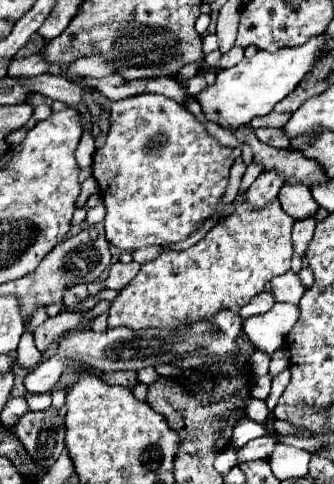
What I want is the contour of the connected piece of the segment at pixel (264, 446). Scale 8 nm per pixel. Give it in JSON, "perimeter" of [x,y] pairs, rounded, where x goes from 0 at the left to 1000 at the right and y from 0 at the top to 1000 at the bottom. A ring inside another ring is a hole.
{"perimeter":[[[784,901],[784,905],[760,905],[749,909],[731,926],[719,926],[707,938],[713,938],[713,955],[731,955],[731,950],[766,950],[766,946],[808,946],[814,934],[820,934],[820,921],[832,917],[832,901]]]}

